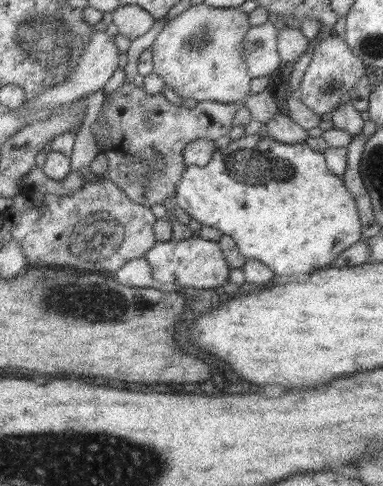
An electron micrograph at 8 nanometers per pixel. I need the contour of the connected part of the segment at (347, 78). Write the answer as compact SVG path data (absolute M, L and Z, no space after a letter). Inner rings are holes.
M326 31L312 45L312 58L303 74L300 77L299 88L296 96L310 111L322 113L332 111L336 106L343 102L347 91L360 79L365 73L366 66L358 57L356 57L346 42L338 38L335 33Z

